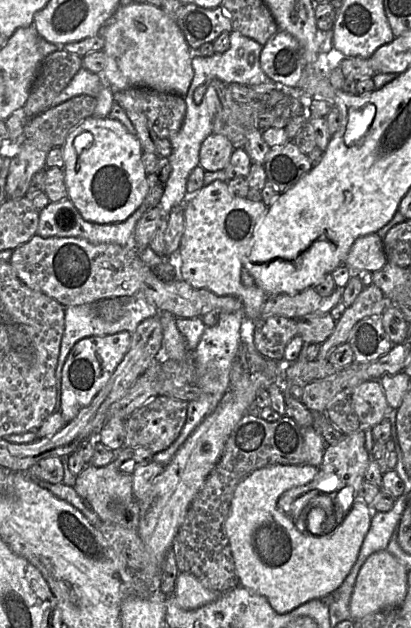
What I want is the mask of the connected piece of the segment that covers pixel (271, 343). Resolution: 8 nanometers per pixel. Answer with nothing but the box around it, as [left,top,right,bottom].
[254,316,298,361]

